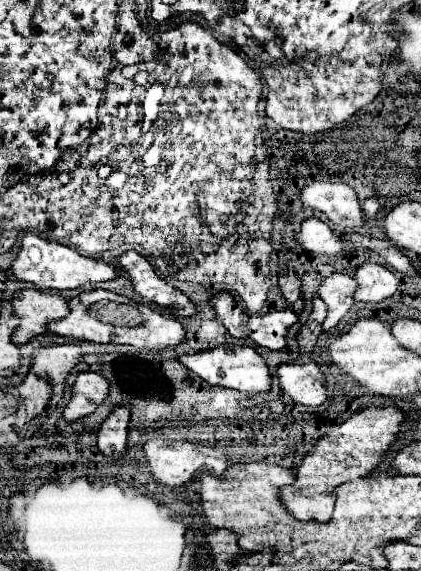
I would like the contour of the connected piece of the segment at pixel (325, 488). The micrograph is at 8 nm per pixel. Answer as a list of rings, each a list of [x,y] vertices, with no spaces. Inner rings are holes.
[[[395,406],[387,408],[365,408],[353,414],[347,422],[331,426],[331,432],[313,444],[313,450],[307,452],[297,468],[297,482],[281,490],[287,510],[299,520],[329,522],[335,506],[333,490],[351,478],[363,478],[377,470],[383,462],[383,456],[403,432],[401,424],[405,422],[405,412]]]

